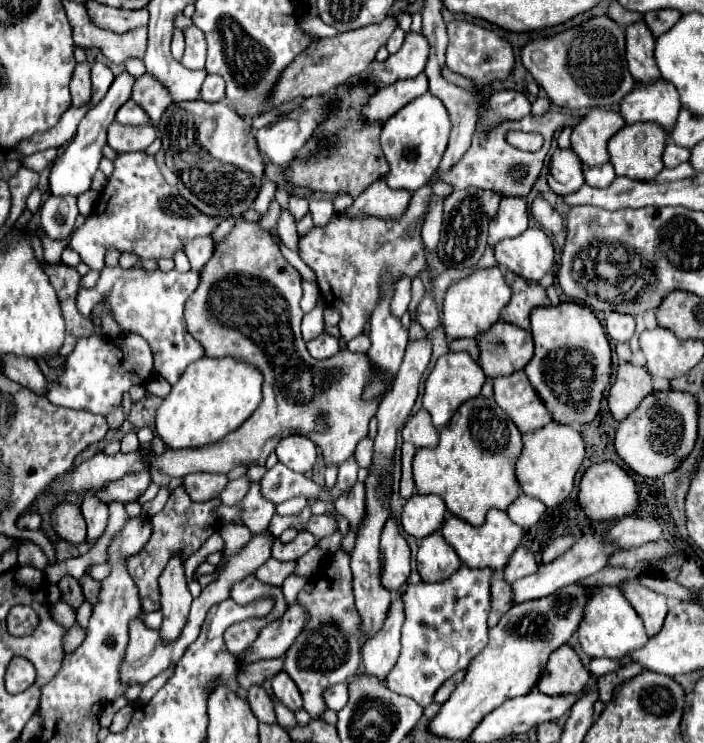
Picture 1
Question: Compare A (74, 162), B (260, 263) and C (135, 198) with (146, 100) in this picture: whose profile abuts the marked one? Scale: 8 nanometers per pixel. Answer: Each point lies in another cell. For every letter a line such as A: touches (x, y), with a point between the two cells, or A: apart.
A: touches (131, 89)
B: apart
C: apart

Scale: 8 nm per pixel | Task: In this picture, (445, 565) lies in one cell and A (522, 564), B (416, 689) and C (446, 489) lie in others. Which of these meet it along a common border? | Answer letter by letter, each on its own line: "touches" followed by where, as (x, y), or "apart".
A: apart
B: touches (443, 578)
C: apart

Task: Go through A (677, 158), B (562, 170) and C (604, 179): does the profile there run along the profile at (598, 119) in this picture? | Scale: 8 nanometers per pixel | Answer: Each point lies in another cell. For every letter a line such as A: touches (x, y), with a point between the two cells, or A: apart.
A: apart
B: touches (577, 157)
C: touches (596, 165)

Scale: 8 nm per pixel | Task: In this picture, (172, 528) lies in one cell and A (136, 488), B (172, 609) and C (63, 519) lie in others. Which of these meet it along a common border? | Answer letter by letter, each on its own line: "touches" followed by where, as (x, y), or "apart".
A: apart
B: touches (161, 573)
C: apart

